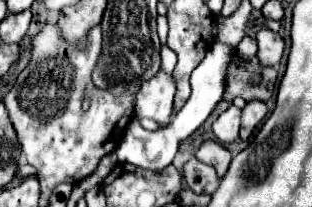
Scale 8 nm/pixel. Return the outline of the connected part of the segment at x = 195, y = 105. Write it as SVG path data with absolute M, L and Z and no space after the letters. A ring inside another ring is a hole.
M211 43L205 59L191 73L193 93L191 93L189 101L183 105L183 109L175 115L175 119L165 129L147 131L139 125L139 121L129 123L127 131L123 133L123 139L119 141L119 145L115 149L117 161L119 163L131 163L135 167L143 167L143 169L151 169L151 171L163 171L165 167L171 165L183 137L187 139L209 117L209 113L215 109L215 105L223 99L225 75L227 75L227 67L229 67L233 55L235 55L235 47L225 45L225 43Z

